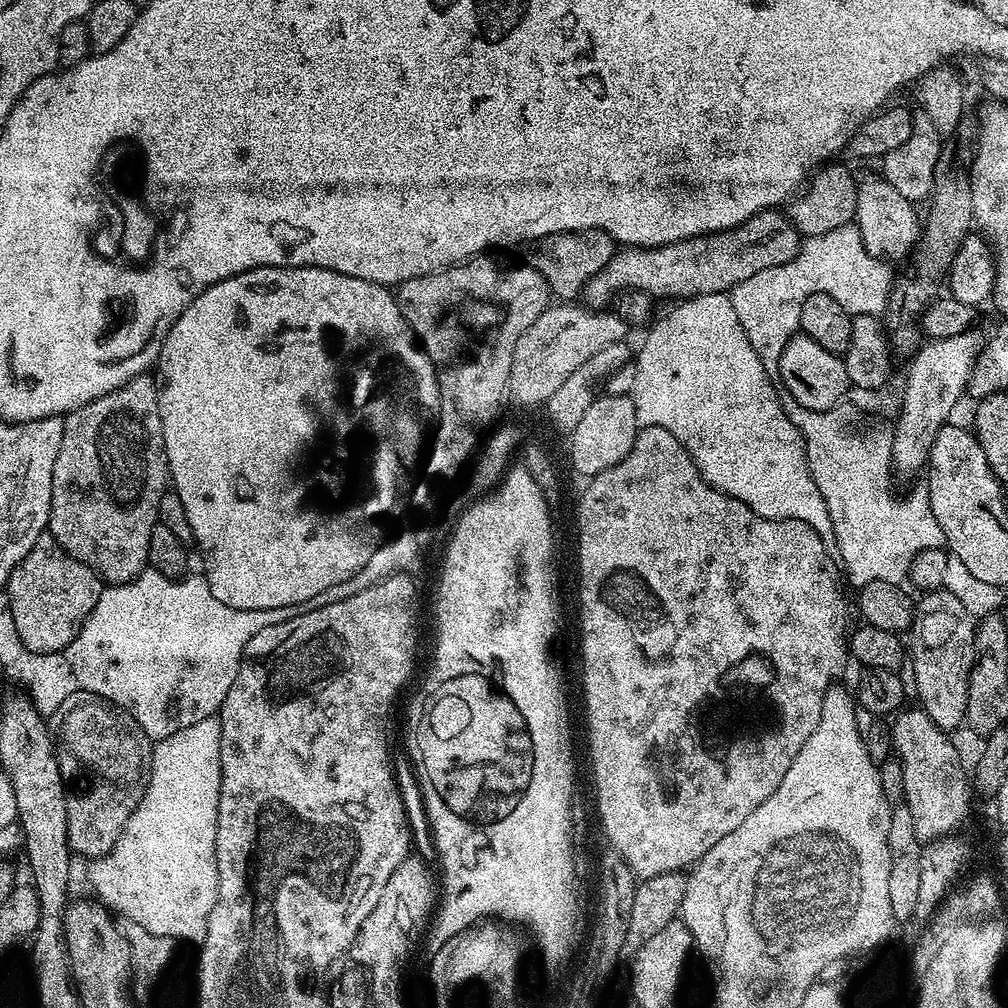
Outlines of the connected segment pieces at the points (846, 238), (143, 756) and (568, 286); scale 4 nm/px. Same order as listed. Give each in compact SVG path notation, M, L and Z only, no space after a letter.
M855 223L838 226L838 230L830 230L821 236L807 237L800 245L800 251L790 262L782 266L770 266L766 270L758 270L758 274L746 278L746 282L738 282L732 287L731 298L734 310L738 313L738 322L742 322L742 330L746 330L746 338L750 338L750 346L758 354L766 374L775 377L780 371L782 350L786 350L788 339L800 332L800 311L802 302L812 292L825 292L842 305L852 316L874 315L879 317L887 309L888 293L892 290L893 273L888 273L887 263L874 258L864 248L862 234Z
M93 692L70 694L46 723L56 745L60 773L70 789L66 802L69 849L77 857L104 856L142 802L152 771L153 741L129 712Z
M600 228L578 230L577 232L555 232L537 240L527 241L523 245L523 263L528 264L542 278L546 278L551 295L557 301L572 302L589 280L593 280L606 267L618 251L616 240Z

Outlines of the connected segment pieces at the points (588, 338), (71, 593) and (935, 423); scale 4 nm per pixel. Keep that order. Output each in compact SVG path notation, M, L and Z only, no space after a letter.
M549 306L522 334L514 350L514 362L510 366L507 395L520 404L532 408L535 404L547 405L552 394L573 374L582 362L597 354L611 343L623 341L630 332L620 315L608 310L572 308L576 306Z
M45 534L34 542L30 554L14 566L6 589L6 608L12 613L12 625L28 649L60 652L74 642L86 618L90 618L94 606L98 606L98 598L105 586L105 581L90 565L66 554L52 535Z
M976 330L958 334L957 337L929 339L921 343L916 355L911 357L908 368L908 377L904 380L904 401L900 404L900 417L894 420L894 442L892 443L892 467L897 473L912 476L916 471L923 469L928 463L928 455L936 441L938 430L949 419L948 416L956 408L960 395L965 395L968 379L971 376L973 364L980 353L982 339Z

